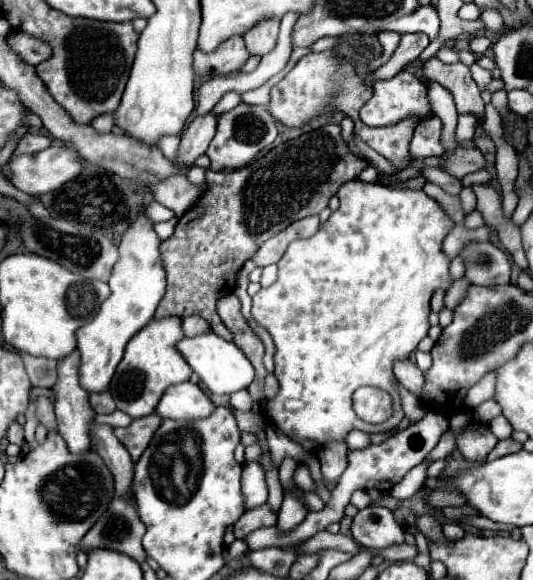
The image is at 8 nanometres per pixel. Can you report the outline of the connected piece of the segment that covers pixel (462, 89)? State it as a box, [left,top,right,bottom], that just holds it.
[423,58,483,114]

